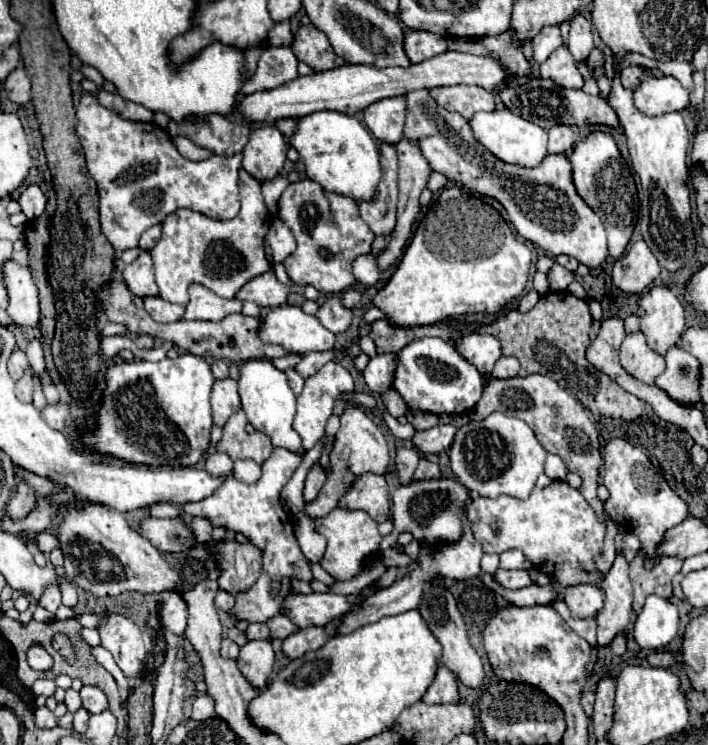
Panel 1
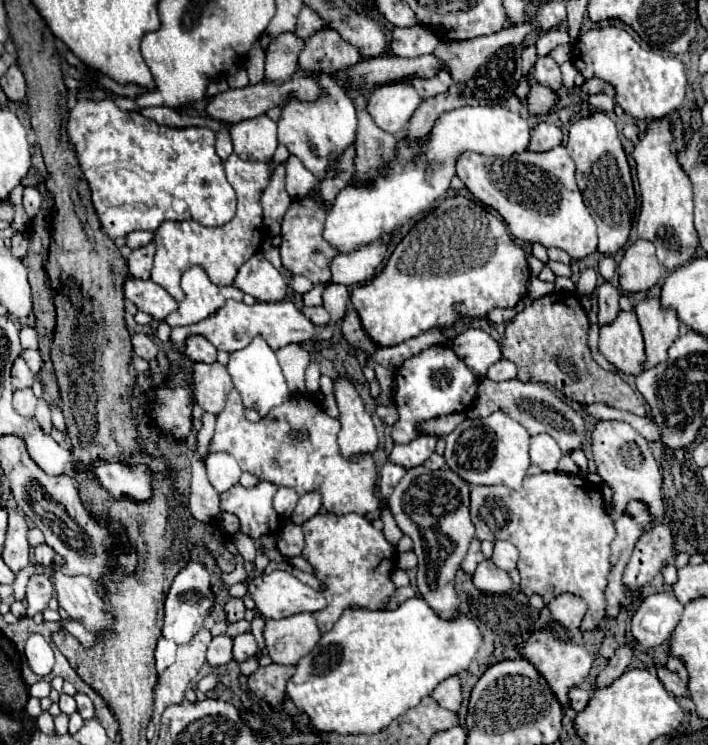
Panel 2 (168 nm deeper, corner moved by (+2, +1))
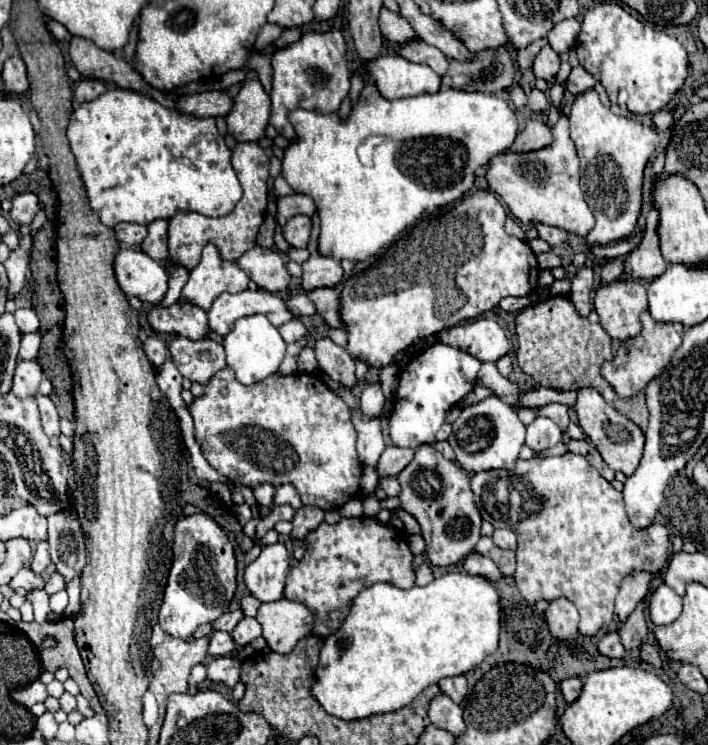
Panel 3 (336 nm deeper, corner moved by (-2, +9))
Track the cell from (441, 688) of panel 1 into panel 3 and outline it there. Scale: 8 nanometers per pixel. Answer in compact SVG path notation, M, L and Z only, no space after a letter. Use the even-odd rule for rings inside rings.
M452 676L452 678L444 678L440 680L440 690L444 694L448 694L456 704L462 702L462 698L466 696L466 678L464 676Z

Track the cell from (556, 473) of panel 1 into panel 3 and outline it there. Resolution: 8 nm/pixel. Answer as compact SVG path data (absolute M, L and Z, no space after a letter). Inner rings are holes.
M536 418L526 432L526 444L532 450L552 448L562 440L562 430L550 418Z

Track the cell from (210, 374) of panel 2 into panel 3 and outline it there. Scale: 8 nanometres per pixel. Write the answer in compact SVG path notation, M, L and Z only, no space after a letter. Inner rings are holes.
M176 336L168 344L168 350L180 374L192 382L206 384L216 372L226 368L224 346L208 336L200 340Z

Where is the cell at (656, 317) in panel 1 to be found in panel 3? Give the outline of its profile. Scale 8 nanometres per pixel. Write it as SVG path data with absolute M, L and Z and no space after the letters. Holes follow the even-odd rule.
M646 310L642 314L642 330L638 336L622 340L620 348L616 350L616 356L602 364L602 376L604 380L614 388L614 392L620 398L634 398L640 392L646 390L648 382L662 374L662 370L668 366L672 354L682 344L684 326L682 324L656 324Z

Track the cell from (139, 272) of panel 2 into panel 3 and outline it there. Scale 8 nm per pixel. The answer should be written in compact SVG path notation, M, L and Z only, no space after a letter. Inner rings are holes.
M154 220L148 224L148 236L142 242L142 250L156 262L168 256L168 220Z

